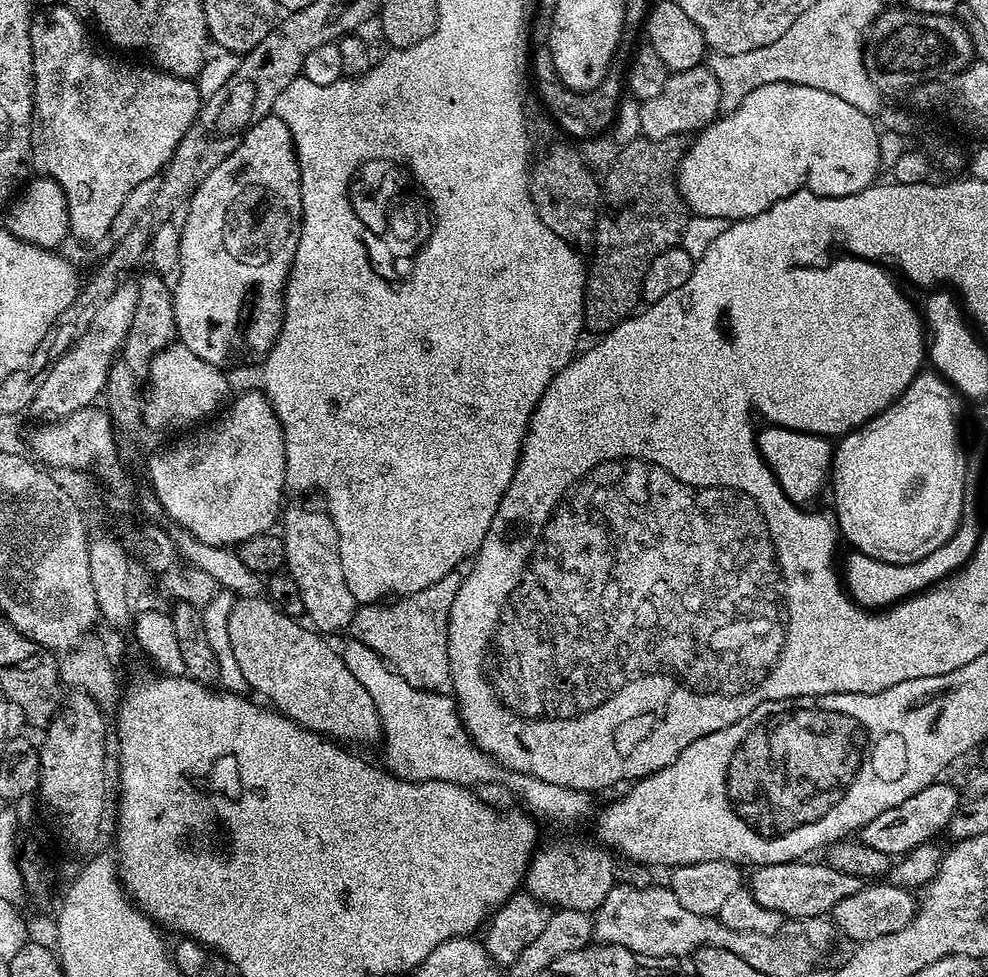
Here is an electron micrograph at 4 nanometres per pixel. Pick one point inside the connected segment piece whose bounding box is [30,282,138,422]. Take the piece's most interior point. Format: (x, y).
(76, 380)

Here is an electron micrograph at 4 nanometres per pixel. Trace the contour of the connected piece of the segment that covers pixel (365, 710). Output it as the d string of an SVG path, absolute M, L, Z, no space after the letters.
M263 595L245 596L233 603L228 623L230 647L249 689L256 691L257 697L265 696L275 711L312 732L349 745L377 743L382 729L373 699L350 674L337 649L332 649L321 633L300 623L297 617L282 614Z

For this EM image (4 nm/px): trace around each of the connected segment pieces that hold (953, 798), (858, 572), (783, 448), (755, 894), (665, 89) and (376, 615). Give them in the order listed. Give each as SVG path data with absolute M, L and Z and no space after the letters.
M937 782L926 786L926 790L918 790L918 794L910 794L906 802L898 806L890 806L890 810L882 810L874 822L866 822L866 826L858 833L859 843L870 846L870 850L882 850L889 858L903 858L910 850L937 839L936 835L947 829L950 818L961 806L962 792L952 784Z
M940 548L924 556L922 560L908 565L892 565L876 561L855 550L850 554L845 564L844 561L842 564L842 580L845 589L857 604L870 610L891 607L917 592L932 587L938 581L952 575L969 560L964 556L964 552L940 552Z
M765 427L757 433L757 448L766 461L779 486L788 500L801 506L814 499L825 486L833 461L833 443L823 436L808 432L794 431L792 428Z
M807 859L762 864L755 869L752 877L747 877L746 887L751 892L754 902L766 906L766 910L780 912L789 921L815 916L827 917L842 898L850 898L850 894L858 894L862 887L861 877L854 874L842 874L842 870L834 870L826 862L808 864Z
M708 66L671 73L666 86L662 86L662 94L658 94L658 98L643 101L640 113L642 130L647 139L699 133L700 129L721 115L718 78L714 78L712 69Z
M459 571L446 574L434 586L401 596L391 602L362 604L350 625L351 639L374 650L394 672L421 691L447 693L452 686L448 654L448 619L454 594L458 594L462 576Z

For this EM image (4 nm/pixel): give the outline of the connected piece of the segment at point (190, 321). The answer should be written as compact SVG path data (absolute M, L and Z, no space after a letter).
M274 114L248 127L240 145L198 186L180 224L180 266L172 288L174 322L179 343L221 370L263 361L284 321L284 286L298 250L302 190L300 163L290 130Z

